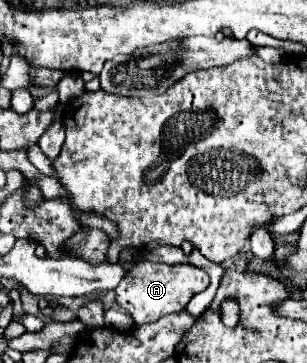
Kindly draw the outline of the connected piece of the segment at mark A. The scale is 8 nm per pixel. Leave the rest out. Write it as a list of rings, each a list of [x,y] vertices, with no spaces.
[[[143,262],[143,266],[139,268],[139,278],[136,278],[136,266],[132,267],[127,272],[127,276],[121,280],[121,284],[115,288],[115,294],[117,294],[117,304],[133,316],[135,324],[149,324],[167,314],[185,310],[187,302],[207,286],[209,286],[209,276],[193,264],[167,266],[167,264]]]

